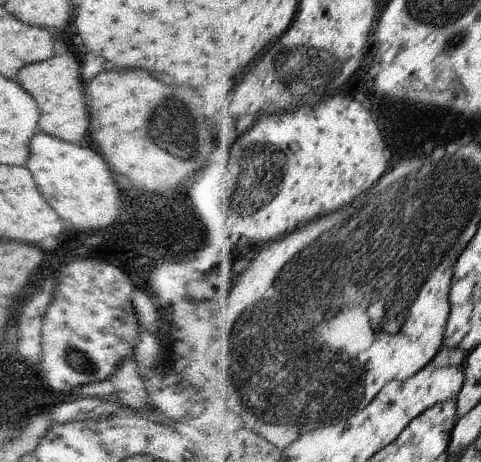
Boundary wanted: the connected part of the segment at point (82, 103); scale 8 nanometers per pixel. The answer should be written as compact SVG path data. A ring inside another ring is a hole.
M65 51L60 55L53 54L45 61L23 66L13 78L13 81L29 92L38 103L40 118L37 122L37 134L46 133L76 144L90 131L91 116L79 66L76 56Z

